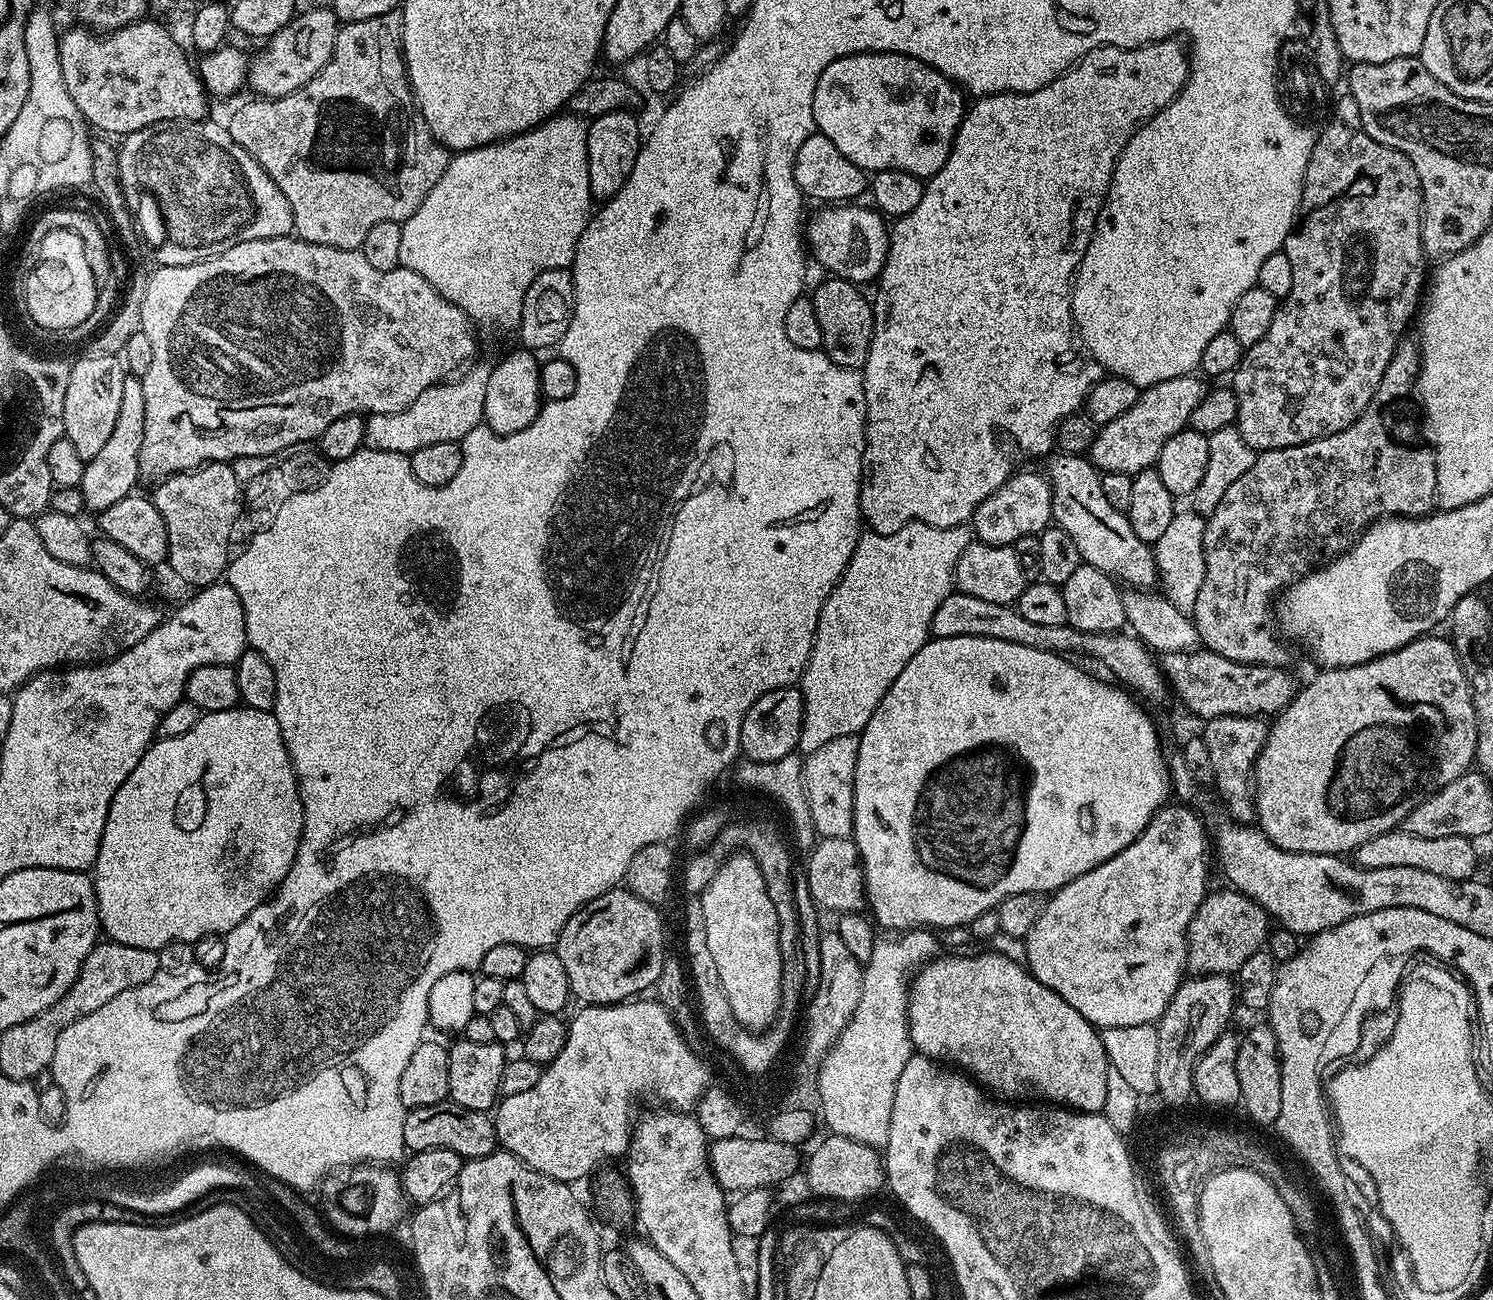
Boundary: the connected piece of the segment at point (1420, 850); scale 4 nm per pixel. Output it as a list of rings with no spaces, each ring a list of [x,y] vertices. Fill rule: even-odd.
[[[1397,830],[1378,834],[1378,838],[1370,838],[1370,842],[1362,842],[1362,846],[1354,853],[1355,863],[1361,868],[1382,870],[1382,866],[1414,866],[1417,870],[1427,870],[1429,874],[1439,874],[1451,880],[1470,880],[1477,875],[1476,848],[1466,836],[1454,838],[1418,838],[1414,834]]]

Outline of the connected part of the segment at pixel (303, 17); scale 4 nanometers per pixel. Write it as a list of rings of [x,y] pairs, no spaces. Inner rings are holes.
[[[328,6],[303,12],[282,26],[278,34],[267,37],[265,44],[268,45],[256,57],[251,57],[246,84],[249,89],[252,87],[256,91],[253,93],[257,97],[273,100],[294,94],[294,90],[306,86],[306,82],[310,82],[310,78],[314,78],[314,74],[318,74],[318,70],[330,62],[334,54],[334,42],[342,27],[341,21],[336,19],[336,13]]]

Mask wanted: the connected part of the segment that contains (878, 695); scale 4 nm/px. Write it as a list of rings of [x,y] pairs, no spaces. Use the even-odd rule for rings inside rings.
[[[917,520],[902,526],[902,530],[894,530],[894,534],[868,530],[861,535],[842,578],[822,606],[816,642],[808,656],[808,669],[798,681],[804,696],[804,717],[798,745],[801,753],[814,752],[834,738],[863,732],[874,710],[878,710],[878,702],[886,698],[886,690],[894,686],[894,678],[906,670],[906,662],[910,662],[910,658],[914,658],[914,654],[928,643],[934,610],[942,606],[942,598],[953,592],[958,558],[962,558],[962,550],[973,542],[974,533],[968,524],[939,528]]]

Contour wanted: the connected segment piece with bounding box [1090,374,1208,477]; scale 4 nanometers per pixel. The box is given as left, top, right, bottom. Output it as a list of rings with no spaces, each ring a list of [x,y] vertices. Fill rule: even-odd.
[[[1193,374],[1170,378],[1143,389],[1138,402],[1134,402],[1134,406],[1130,406],[1122,418],[1114,418],[1114,422],[1099,425],[1090,449],[1092,463],[1101,473],[1121,472],[1130,477],[1153,467],[1162,454],[1162,446],[1166,446],[1174,434],[1187,427],[1193,411],[1207,395],[1208,386],[1203,382],[1206,383]]]

